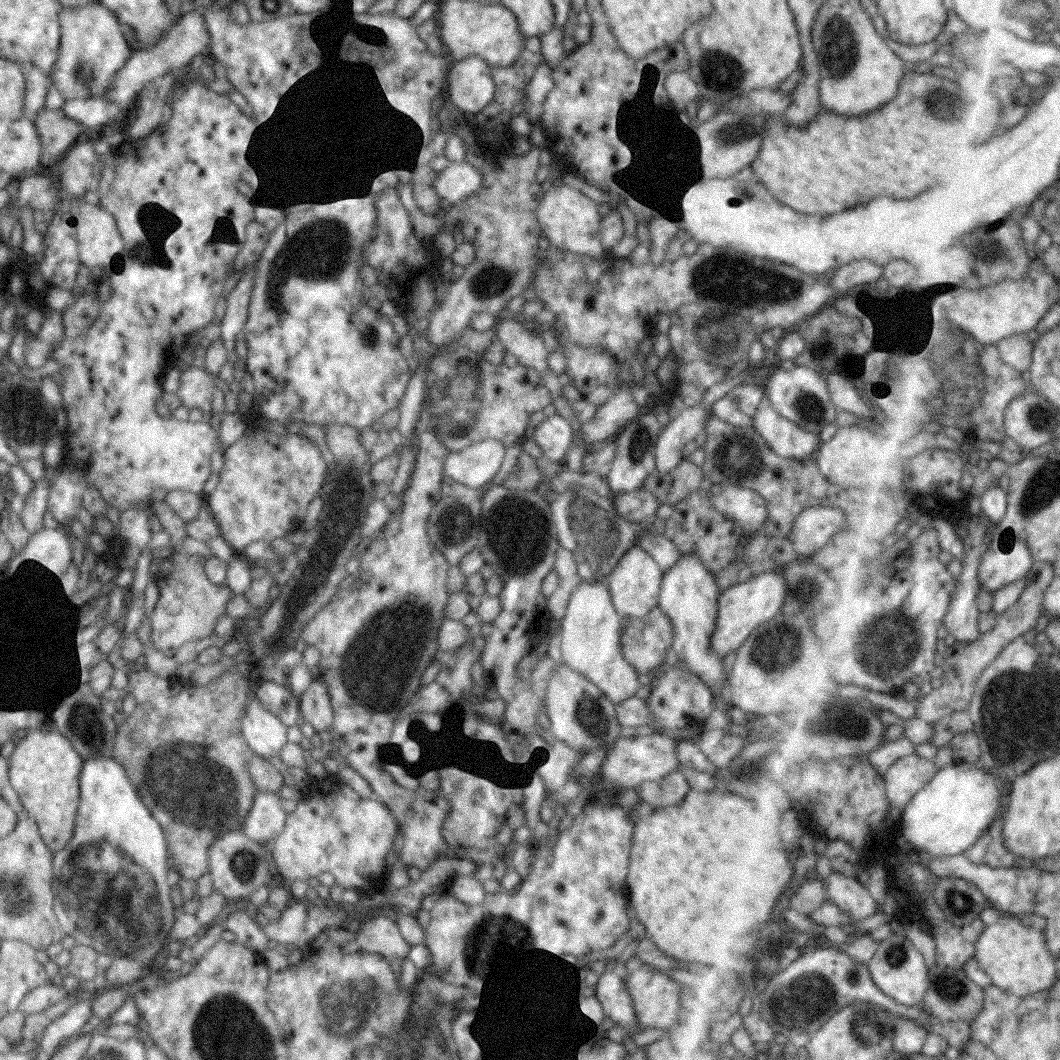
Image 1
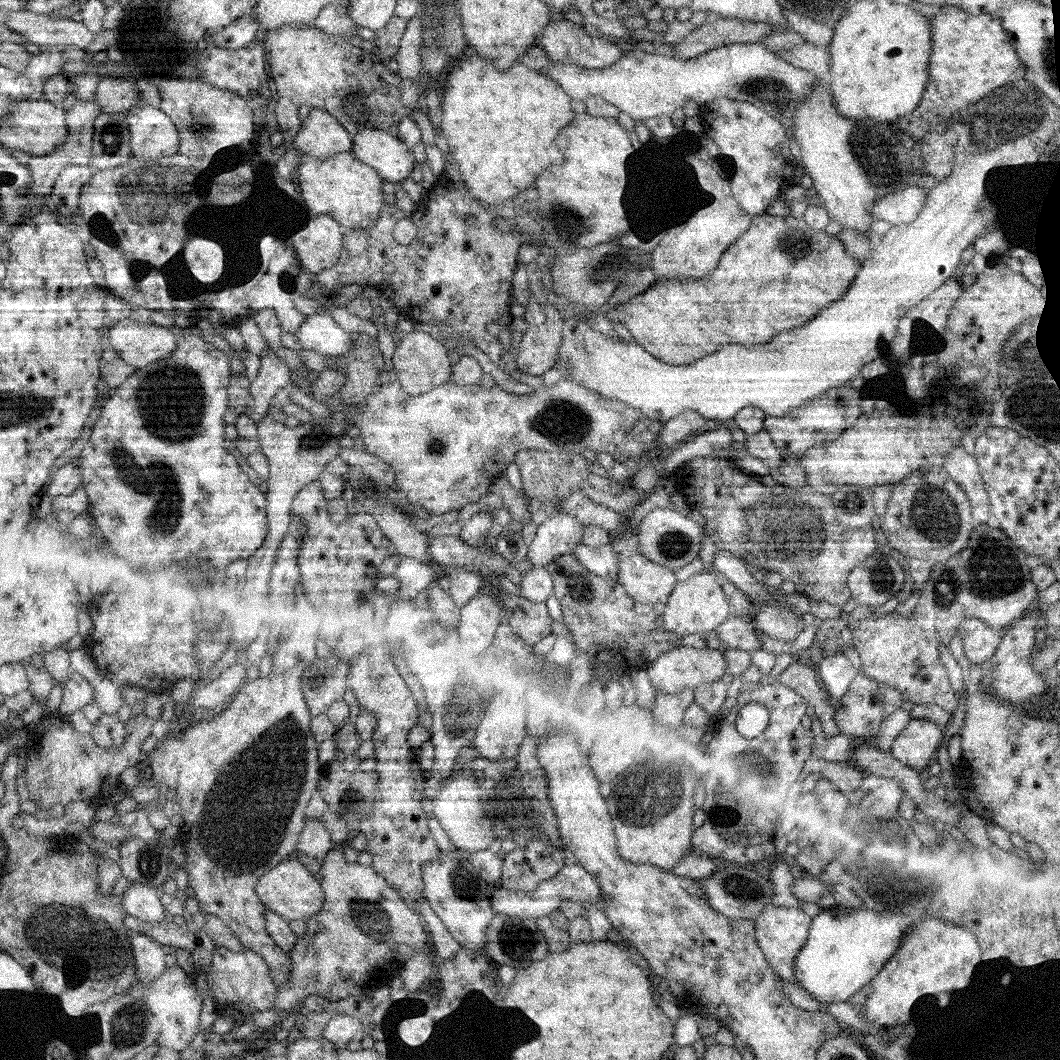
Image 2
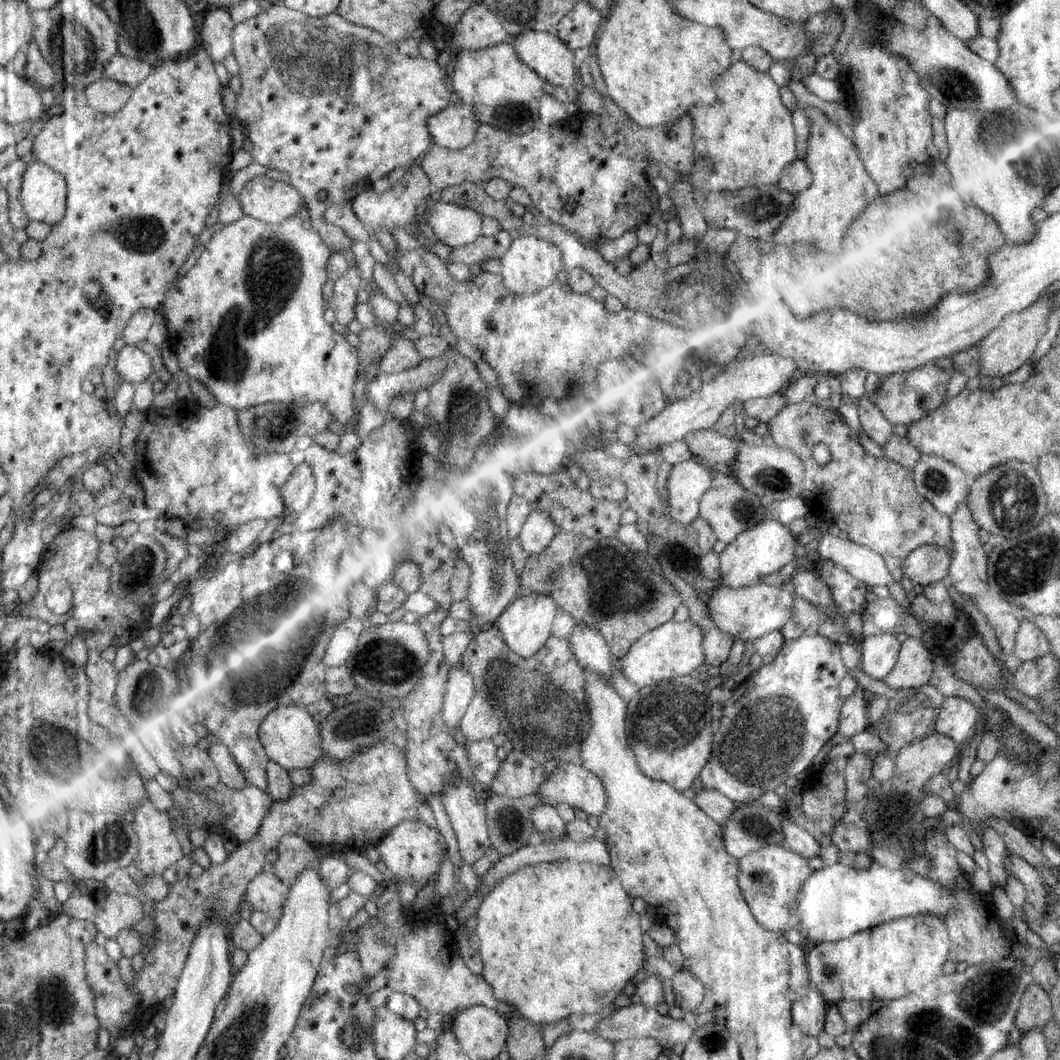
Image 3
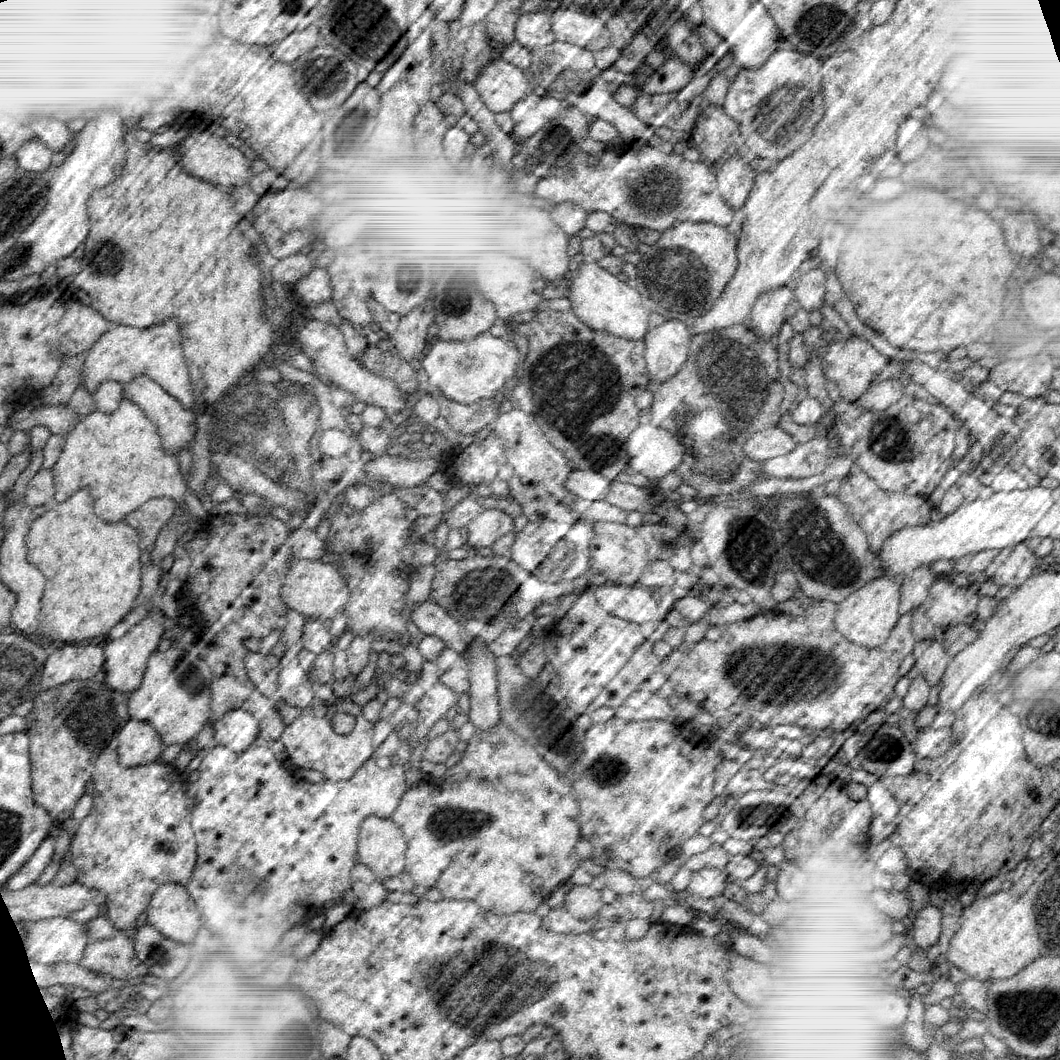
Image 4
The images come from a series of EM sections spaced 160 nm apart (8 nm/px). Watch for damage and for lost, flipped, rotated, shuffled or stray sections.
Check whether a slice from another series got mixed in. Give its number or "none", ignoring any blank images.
none

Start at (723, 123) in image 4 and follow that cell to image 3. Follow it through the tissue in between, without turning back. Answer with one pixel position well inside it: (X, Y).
(751, 826)

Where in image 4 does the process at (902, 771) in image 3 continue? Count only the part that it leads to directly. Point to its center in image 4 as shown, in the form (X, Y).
(590, 33)

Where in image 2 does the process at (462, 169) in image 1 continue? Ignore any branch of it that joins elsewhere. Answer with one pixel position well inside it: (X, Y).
(318, 333)

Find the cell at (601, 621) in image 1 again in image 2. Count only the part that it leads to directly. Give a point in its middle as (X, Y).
(458, 808)

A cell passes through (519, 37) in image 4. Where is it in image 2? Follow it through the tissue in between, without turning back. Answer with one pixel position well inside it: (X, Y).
(914, 746)

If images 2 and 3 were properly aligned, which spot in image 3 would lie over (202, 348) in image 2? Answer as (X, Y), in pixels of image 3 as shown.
(314, 204)

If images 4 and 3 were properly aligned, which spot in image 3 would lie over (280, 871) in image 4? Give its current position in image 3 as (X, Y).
(310, 107)

